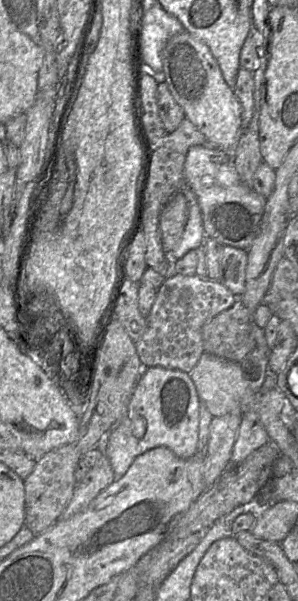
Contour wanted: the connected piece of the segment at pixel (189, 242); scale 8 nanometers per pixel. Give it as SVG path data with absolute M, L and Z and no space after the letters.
M187 187L181 192L183 192L187 199L189 215L179 244L173 251L165 253L171 264L171 268L172 265L186 253L202 246L206 239L202 214L195 193Z

